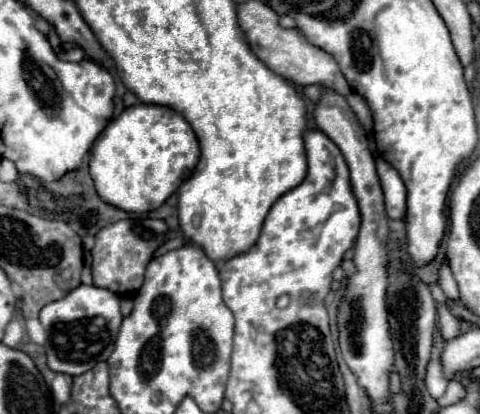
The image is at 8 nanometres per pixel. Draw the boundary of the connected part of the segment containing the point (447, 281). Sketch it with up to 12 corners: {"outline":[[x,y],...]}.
{"outline":[[446,261],[439,270],[438,284],[446,296],[459,304],[459,290]]}

